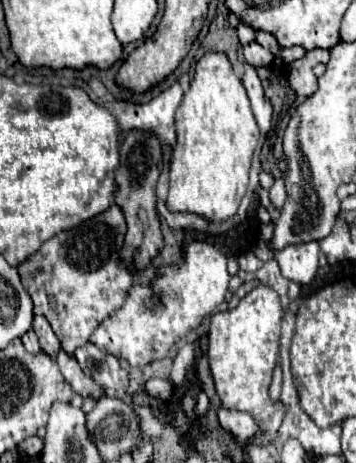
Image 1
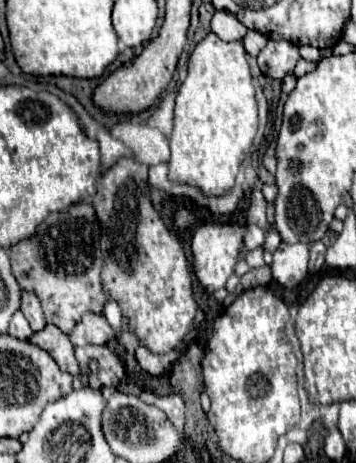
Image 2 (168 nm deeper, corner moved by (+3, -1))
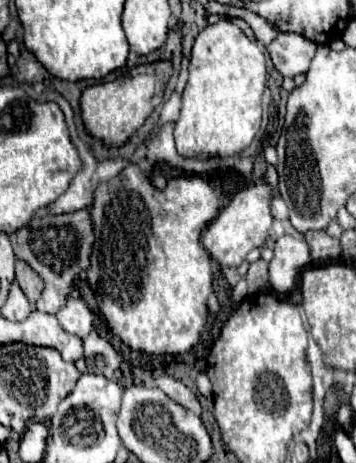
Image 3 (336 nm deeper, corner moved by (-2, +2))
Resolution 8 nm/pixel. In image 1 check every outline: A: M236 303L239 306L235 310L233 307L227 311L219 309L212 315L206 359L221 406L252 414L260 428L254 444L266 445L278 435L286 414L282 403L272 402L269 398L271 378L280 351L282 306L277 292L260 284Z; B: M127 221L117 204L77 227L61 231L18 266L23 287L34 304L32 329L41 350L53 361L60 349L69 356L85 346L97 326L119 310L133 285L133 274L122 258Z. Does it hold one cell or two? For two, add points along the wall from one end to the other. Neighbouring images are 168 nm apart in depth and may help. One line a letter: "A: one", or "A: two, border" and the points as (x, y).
A: one
B: two, border (34, 315), (41, 314), (43, 316), (56, 336), (61, 348)

